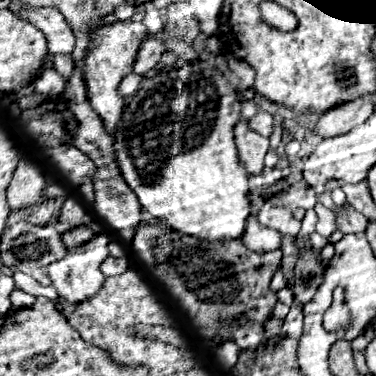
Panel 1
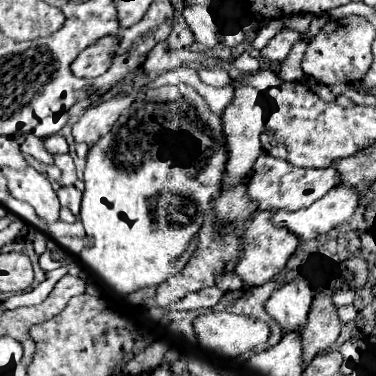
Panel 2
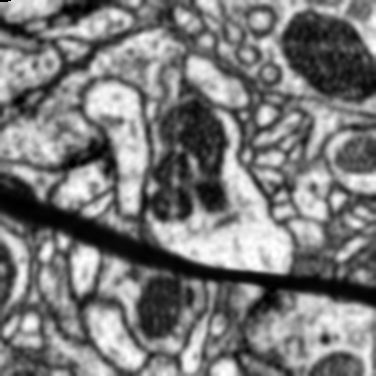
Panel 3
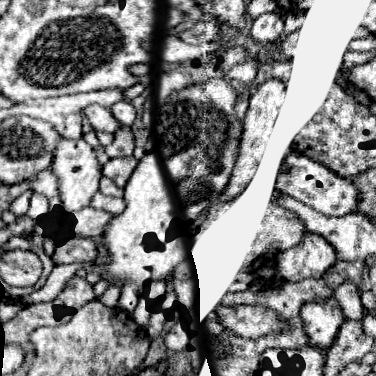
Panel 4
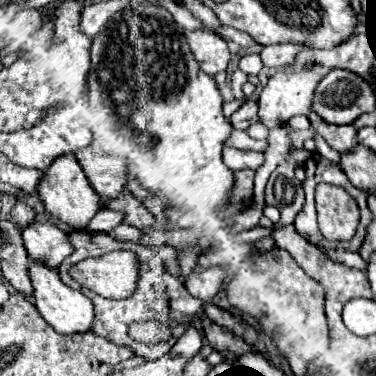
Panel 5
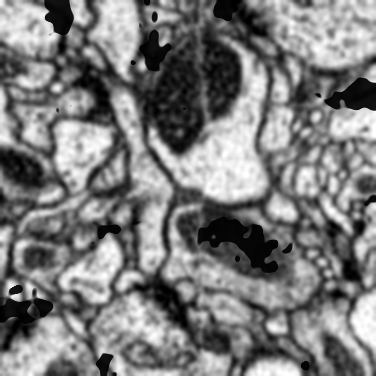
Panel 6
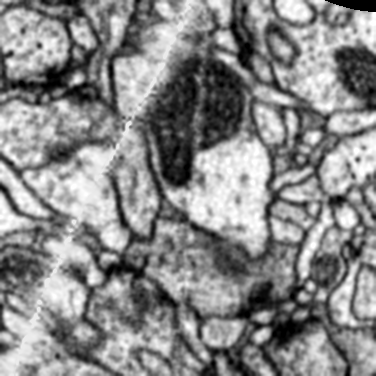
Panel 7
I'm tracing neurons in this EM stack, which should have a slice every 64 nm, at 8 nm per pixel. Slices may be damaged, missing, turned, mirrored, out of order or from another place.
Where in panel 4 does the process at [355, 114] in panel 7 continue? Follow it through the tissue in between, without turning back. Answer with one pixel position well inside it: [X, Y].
[102, 121]

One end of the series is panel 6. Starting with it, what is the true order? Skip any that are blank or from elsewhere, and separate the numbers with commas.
6, 1, 7, 5, 2, 4, 3

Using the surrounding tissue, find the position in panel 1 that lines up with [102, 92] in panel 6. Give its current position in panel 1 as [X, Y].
[67, 119]

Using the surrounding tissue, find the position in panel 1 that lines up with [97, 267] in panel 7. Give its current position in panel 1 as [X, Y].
[107, 255]

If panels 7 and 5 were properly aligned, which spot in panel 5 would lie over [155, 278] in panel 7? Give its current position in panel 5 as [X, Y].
[129, 241]

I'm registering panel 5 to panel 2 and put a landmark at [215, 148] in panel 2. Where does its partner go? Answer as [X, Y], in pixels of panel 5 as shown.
[104, 81]

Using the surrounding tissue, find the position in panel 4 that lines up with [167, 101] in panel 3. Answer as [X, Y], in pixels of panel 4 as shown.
[218, 109]

